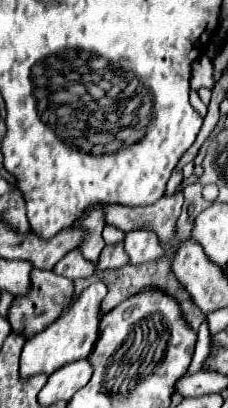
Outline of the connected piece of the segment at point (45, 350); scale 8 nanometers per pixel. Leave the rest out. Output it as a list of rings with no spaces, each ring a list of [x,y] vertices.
[[[97,281],[89,285],[77,299],[75,303],[57,319],[51,323],[47,329],[31,337],[23,351],[21,351],[21,365],[19,365],[19,375],[23,379],[35,377],[35,375],[53,375],[57,369],[61,369],[65,363],[73,363],[79,359],[85,359],[95,341],[97,341],[97,331],[99,331],[99,303],[107,295],[107,285],[103,281]]]

